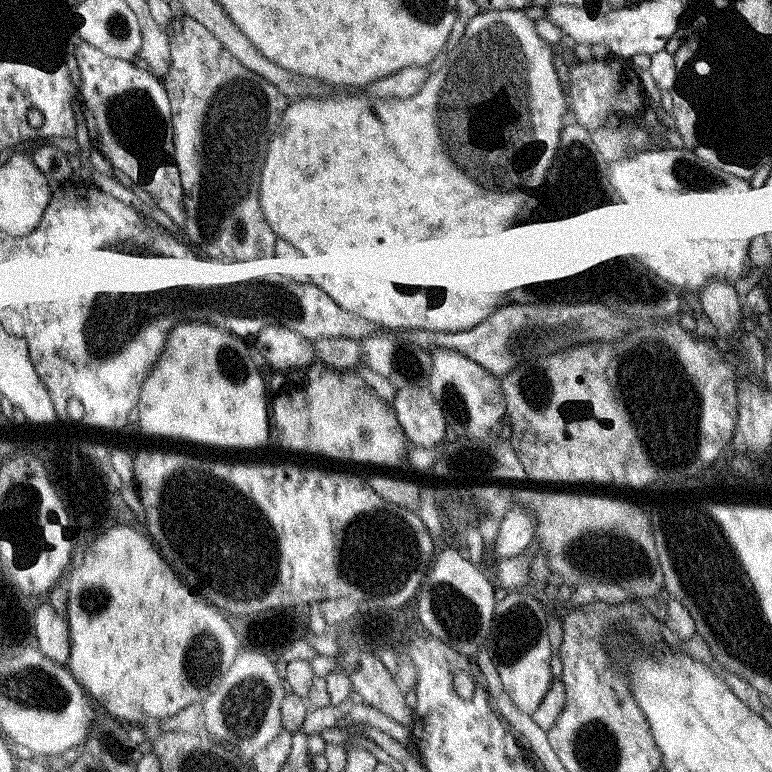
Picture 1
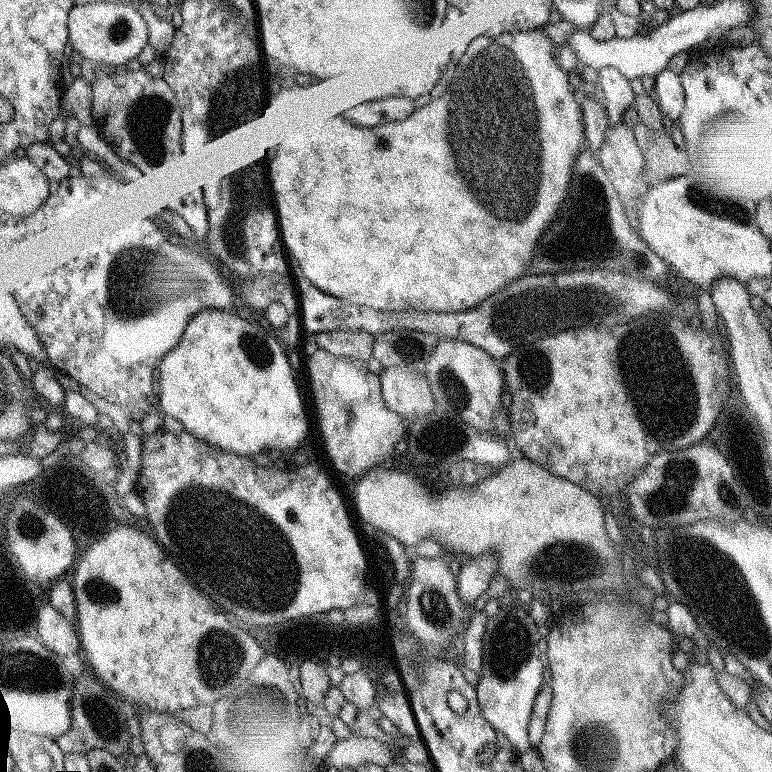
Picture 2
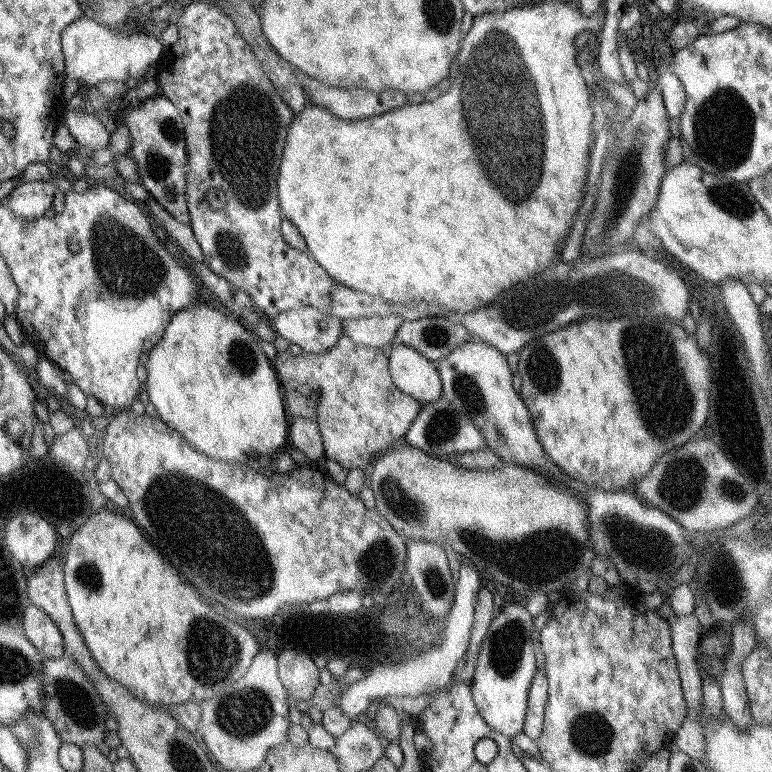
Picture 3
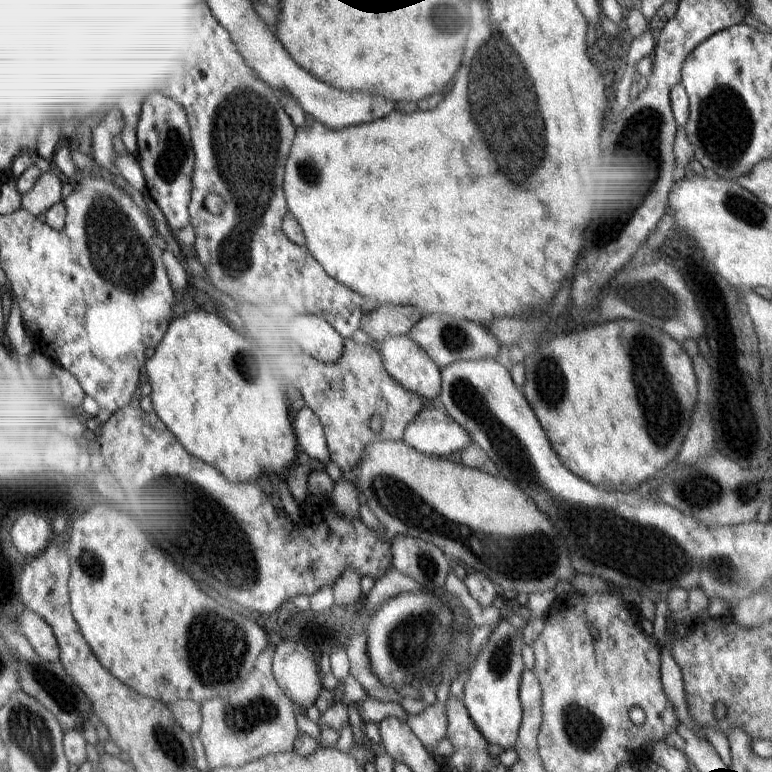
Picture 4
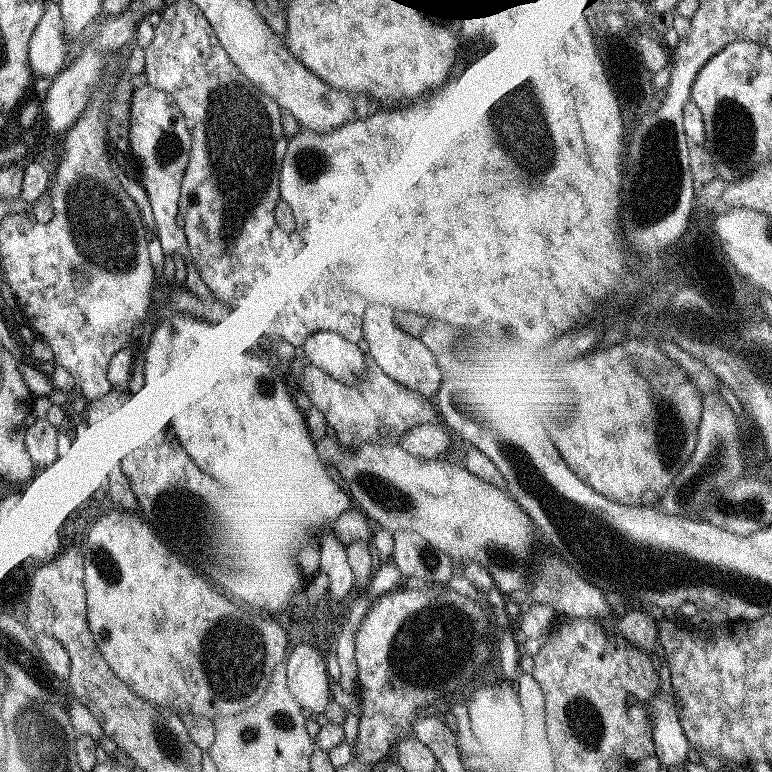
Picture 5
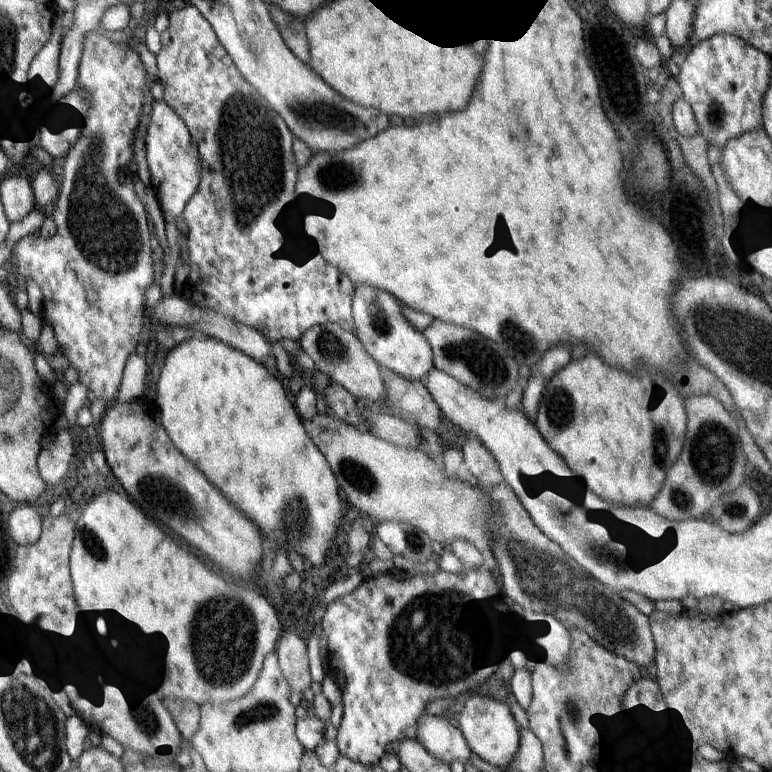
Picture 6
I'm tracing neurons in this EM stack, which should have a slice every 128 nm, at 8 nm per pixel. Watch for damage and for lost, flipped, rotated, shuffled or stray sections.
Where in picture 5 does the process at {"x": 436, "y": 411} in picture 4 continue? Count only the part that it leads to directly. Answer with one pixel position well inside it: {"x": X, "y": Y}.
{"x": 429, "y": 441}

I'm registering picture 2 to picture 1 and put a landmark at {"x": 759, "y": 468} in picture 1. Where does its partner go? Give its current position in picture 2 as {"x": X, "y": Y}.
{"x": 760, "y": 431}

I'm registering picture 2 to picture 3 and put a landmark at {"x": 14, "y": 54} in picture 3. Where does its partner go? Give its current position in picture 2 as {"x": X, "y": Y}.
{"x": 10, "y": 35}

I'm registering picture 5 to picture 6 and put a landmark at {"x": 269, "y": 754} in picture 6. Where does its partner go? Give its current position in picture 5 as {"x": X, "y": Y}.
{"x": 281, "y": 766}

